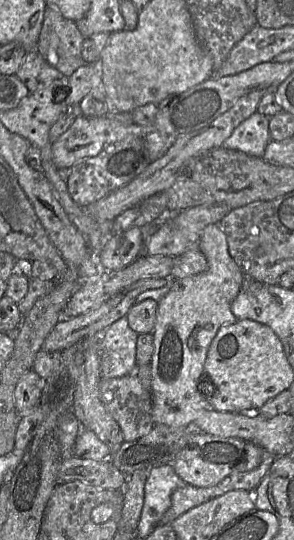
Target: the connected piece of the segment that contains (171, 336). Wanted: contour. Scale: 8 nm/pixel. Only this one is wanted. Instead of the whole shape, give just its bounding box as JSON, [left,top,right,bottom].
[150,224,246,428]

